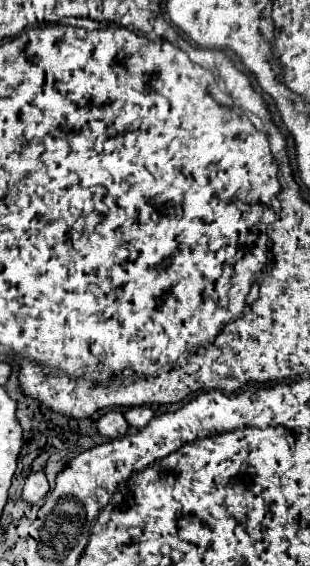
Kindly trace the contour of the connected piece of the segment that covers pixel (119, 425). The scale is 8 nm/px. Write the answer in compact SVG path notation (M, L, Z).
M108 411L104 413L100 419L98 419L98 431L110 439L116 439L116 437L122 437L126 435L128 431L128 423L122 415L122 411Z

